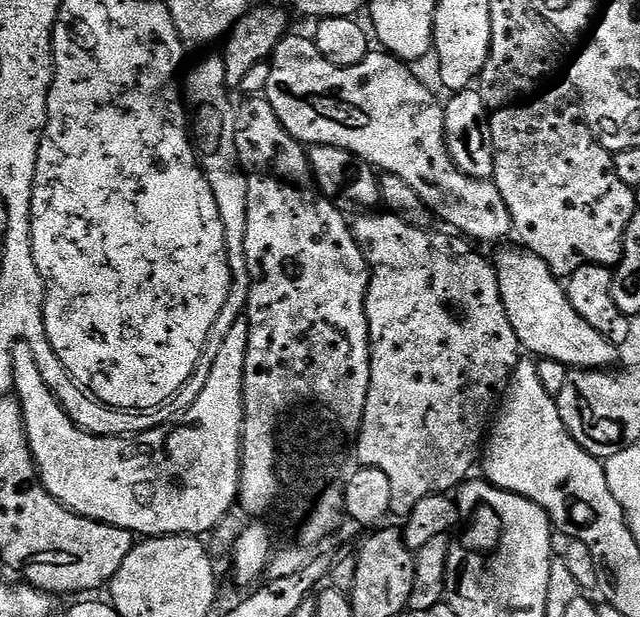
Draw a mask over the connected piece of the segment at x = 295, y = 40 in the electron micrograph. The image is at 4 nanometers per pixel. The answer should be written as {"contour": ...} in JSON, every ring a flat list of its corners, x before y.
{"contour":[[286,34,271,56,271,78,267,80,267,89,264,98,269,100,271,109,275,109,275,113,279,117,279,121,287,130,289,130,302,145,335,145,347,149,351,153,355,153,363,161,367,161,374,169,380,169,382,172,394,175,395,177,403,177,403,181,407,181,407,185,411,185,411,189,415,189,415,193,419,193,419,197,425,202,425,206,429,208,434,216,437,215,445,223,450,223,454,227,454,232,460,233,466,240,481,243,497,243,500,239,510,238,513,235,513,222,511,221,511,213,507,213,507,205,503,201,503,197,499,193,499,189,492,181,483,179,472,179,463,174,455,165,455,161,451,161,449,150,447,149,447,141,445,140,445,109,442,100,437,100,432,90,427,85,423,85,418,77,415,77,410,69,408,62,396,59,394,55,390,55,381,49,370,50,368,57,363,61,359,61,359,65,354,67,340,67,339,65,331,65,331,61,327,61,327,57,323,57,323,53,319,53,317,44,312,38,301,35]]}

